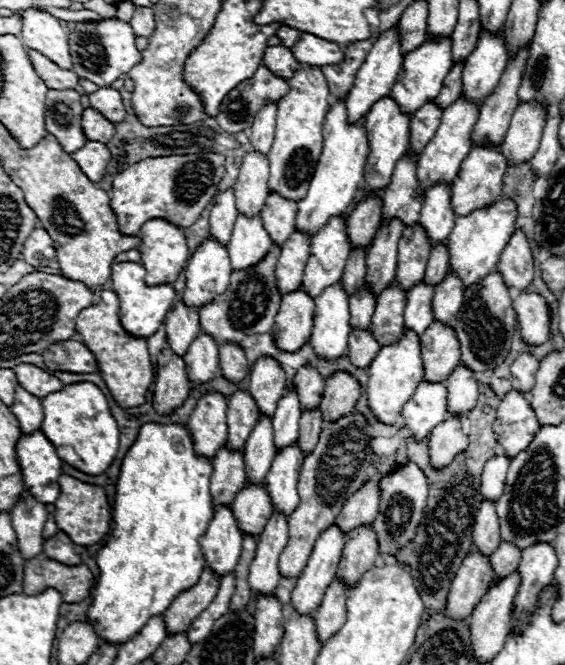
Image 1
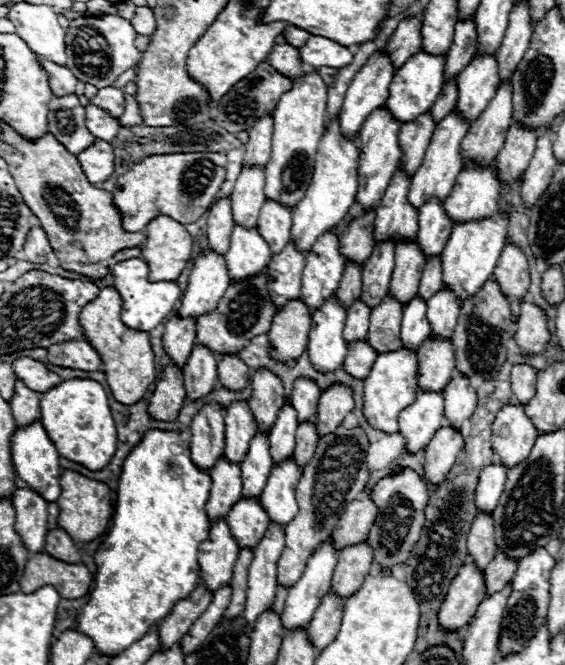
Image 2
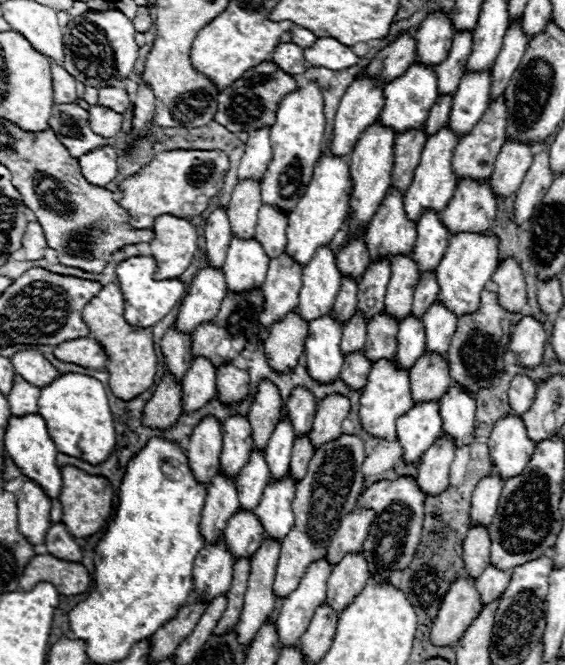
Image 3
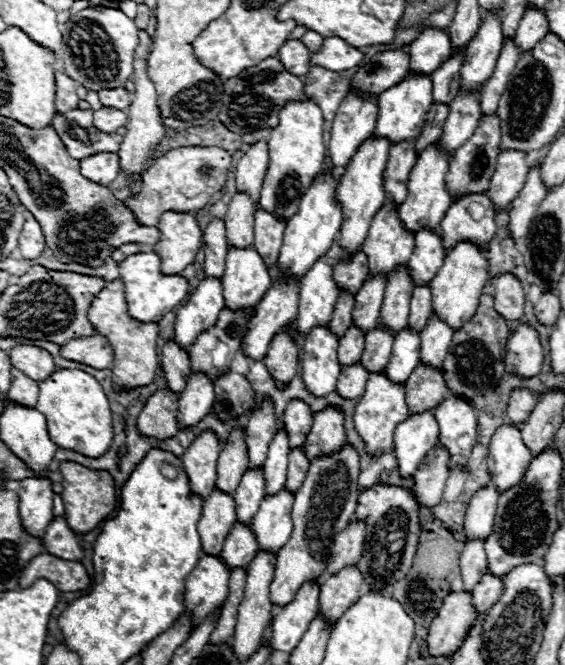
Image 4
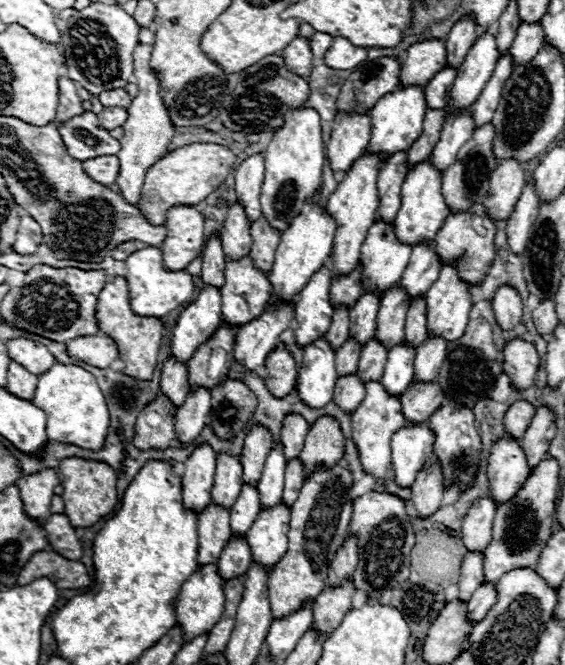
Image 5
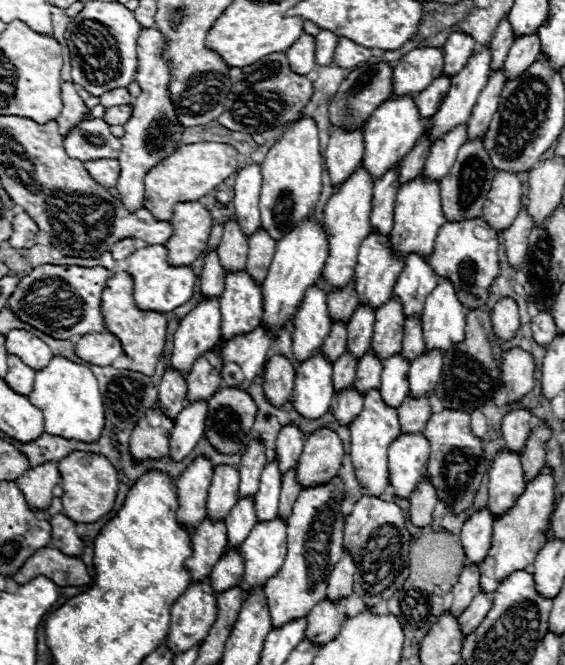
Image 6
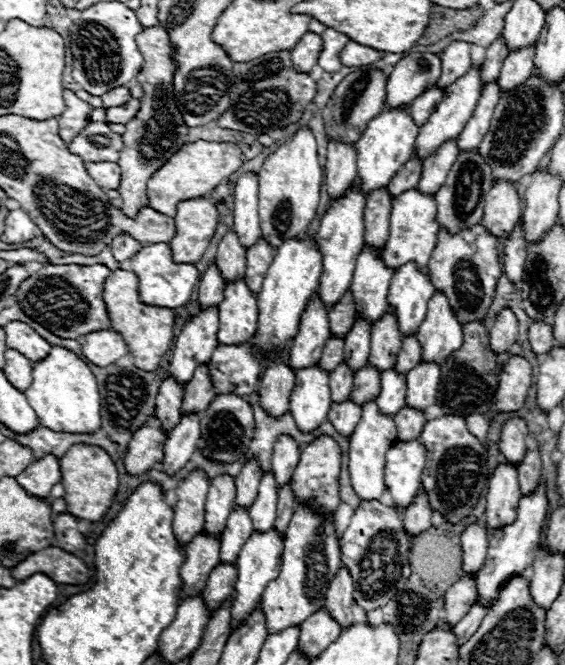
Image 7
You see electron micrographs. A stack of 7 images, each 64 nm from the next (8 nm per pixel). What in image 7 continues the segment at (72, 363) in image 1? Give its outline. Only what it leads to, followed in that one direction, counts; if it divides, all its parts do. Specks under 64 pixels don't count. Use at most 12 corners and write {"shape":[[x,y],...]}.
{"shape":[[100,330],[82,338],[82,354],[110,366],[128,354],[122,336]]}

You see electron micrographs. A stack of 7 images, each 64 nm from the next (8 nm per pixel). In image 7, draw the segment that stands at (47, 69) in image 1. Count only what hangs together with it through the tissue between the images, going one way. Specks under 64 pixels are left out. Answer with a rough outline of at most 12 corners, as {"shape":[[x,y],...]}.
{"shape":[[64,90],[66,110],[58,116],[66,142],[90,122],[92,106]]}

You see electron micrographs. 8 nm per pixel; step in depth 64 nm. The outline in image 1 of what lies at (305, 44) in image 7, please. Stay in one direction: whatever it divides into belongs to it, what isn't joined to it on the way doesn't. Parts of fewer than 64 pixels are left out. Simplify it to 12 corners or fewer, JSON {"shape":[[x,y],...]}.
{"shape":[[268,46],[262,64],[290,78],[300,62],[286,46]]}

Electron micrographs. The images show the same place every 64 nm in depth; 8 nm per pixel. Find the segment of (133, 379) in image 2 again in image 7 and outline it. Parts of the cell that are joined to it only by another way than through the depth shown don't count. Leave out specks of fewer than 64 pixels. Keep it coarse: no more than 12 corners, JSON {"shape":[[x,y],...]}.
{"shape":[[134,272],[106,278],[112,330],[154,372],[174,340],[174,310],[138,302]]}

